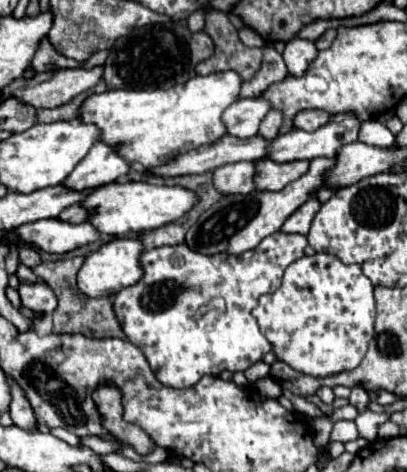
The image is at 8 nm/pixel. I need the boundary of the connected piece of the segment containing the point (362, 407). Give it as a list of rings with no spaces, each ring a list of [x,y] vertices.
[[[354,387],[351,390],[351,394],[349,396],[349,403],[354,405],[354,407],[359,411],[363,412],[368,409],[368,405],[370,403],[370,398],[367,394],[367,391],[363,389],[363,387]]]

